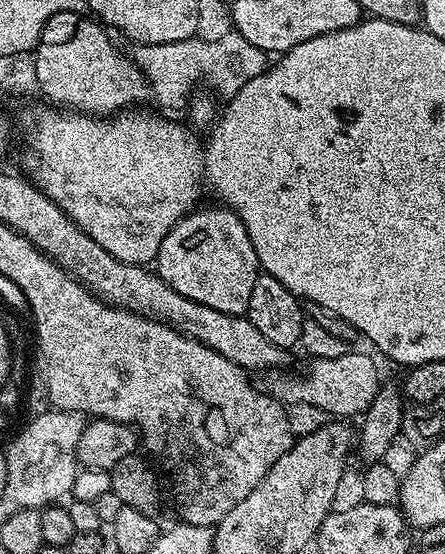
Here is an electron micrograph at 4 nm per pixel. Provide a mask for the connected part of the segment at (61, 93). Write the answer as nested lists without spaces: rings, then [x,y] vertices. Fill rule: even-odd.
[[[88,20],[83,22],[66,41],[46,40],[38,44],[33,57],[40,96],[45,96],[54,106],[90,115],[116,115],[122,109],[137,107],[145,103],[145,100],[150,100],[149,81],[141,68],[134,63],[132,56],[128,52],[120,53],[113,46],[112,39],[108,37],[110,34],[96,20]]]

